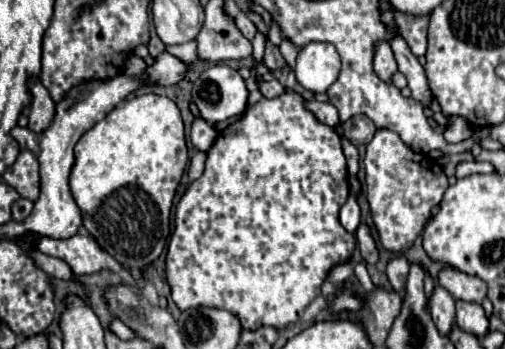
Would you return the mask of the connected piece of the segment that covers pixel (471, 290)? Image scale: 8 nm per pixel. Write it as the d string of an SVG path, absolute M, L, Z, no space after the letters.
M446 267L444 271L440 271L438 279L440 279L440 285L448 289L454 299L482 303L482 299L486 297L486 283L482 279L464 275L452 267Z

